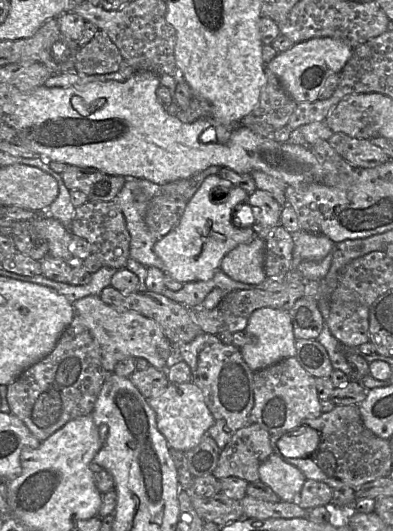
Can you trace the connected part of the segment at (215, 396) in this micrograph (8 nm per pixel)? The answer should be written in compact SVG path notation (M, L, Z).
M209 333L200 334L190 343L173 346L168 367L178 361L188 364L192 374L191 382L203 393L205 403L214 417L214 424L208 429L207 435L212 437L222 450L237 430L252 423L255 372L246 364L239 348L225 345L216 335Z

